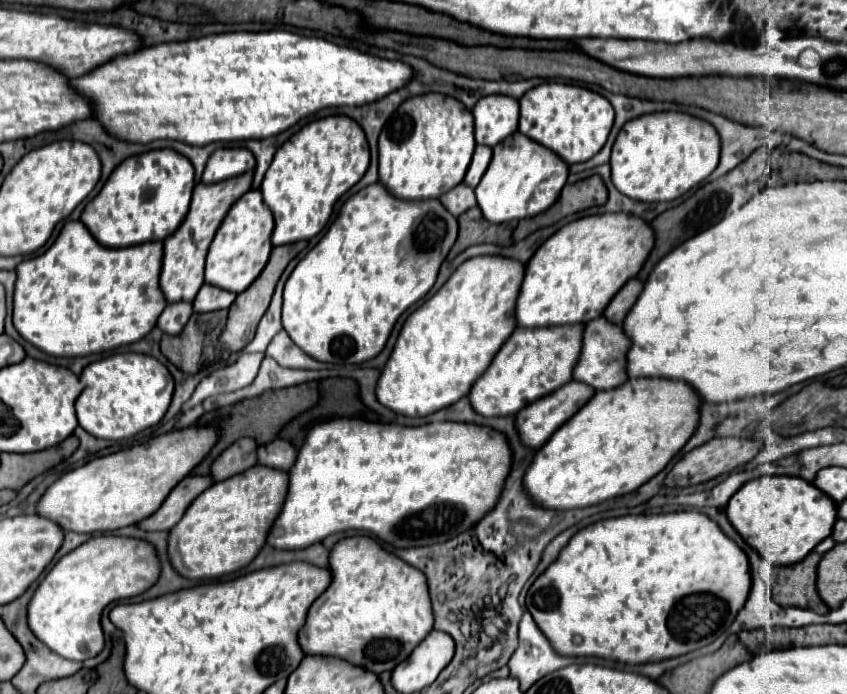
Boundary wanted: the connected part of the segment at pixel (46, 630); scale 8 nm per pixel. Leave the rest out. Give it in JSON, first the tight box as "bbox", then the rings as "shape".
{"bbox":[27,536,159,662],"shape":[[[95,536],[81,544],[79,548],[65,554],[41,580],[35,594],[27,606],[27,624],[29,630],[41,640],[51,652],[61,658],[83,662],[97,656],[103,650],[103,630],[101,630],[101,612],[113,600],[123,600],[137,596],[151,588],[159,578],[159,560],[151,544],[133,538],[119,536]]]}

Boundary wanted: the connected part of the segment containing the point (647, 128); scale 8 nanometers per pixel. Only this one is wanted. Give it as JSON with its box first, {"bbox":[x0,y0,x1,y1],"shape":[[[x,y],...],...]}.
{"bbox":[611,112,719,202],"shape":[[[655,112],[629,120],[613,144],[611,180],[615,188],[639,202],[671,202],[703,182],[719,164],[717,130],[683,112]]]}

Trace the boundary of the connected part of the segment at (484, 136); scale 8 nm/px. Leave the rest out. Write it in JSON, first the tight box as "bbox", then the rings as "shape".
{"bbox":[473,96,519,146],"shape":[[[485,96],[473,108],[475,118],[475,142],[485,146],[497,146],[517,130],[519,102],[511,96]]]}

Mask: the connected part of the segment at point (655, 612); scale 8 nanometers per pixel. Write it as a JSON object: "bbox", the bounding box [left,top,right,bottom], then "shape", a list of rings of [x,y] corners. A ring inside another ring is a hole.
{"bbox":[527,510,751,664],"shape":[[[691,510],[691,512],[669,512],[669,514],[649,514],[649,516],[619,516],[619,518],[607,518],[599,520],[583,530],[579,530],[569,544],[561,550],[559,558],[531,584],[527,592],[527,610],[535,618],[541,632],[549,638],[553,648],[561,652],[563,656],[599,656],[599,658],[611,658],[625,664],[645,664],[645,662],[657,662],[673,656],[681,656],[687,652],[693,652],[697,648],[703,648],[711,644],[719,634],[723,634],[731,622],[735,620],[737,612],[743,608],[751,588],[751,570],[749,560],[745,552],[723,534],[723,530],[713,522],[709,516]]]}

